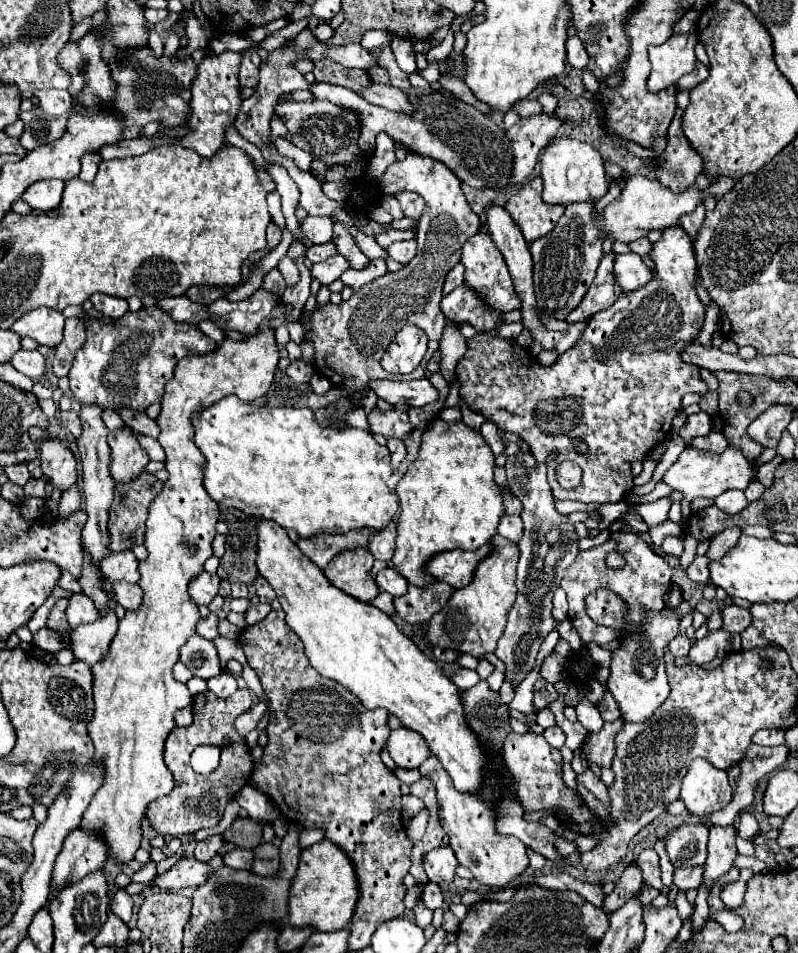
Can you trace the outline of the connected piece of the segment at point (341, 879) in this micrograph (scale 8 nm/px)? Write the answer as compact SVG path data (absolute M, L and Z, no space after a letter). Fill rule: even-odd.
M322 839L320 843L306 847L302 851L288 899L288 917L292 927L296 929L310 927L316 933L340 931L350 923L356 899L358 899L358 883L354 867L350 859L336 849L332 841Z

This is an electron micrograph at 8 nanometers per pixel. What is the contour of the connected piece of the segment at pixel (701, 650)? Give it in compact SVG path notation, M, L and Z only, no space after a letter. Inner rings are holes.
M724 629L714 631L714 633L706 635L704 639L696 641L692 645L692 649L688 653L688 661L690 661L690 665L710 663L720 649L724 649L724 651L738 651L740 649L740 635L728 633Z

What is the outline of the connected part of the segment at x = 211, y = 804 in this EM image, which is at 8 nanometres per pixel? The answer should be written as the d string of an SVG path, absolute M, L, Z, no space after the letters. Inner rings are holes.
M240 687L234 695L222 699L212 695L210 691L198 693L192 703L194 721L190 727L176 727L168 739L164 749L164 763L174 775L174 791L156 799L148 807L148 819L152 823L152 829L156 829L160 835L192 835L200 829L214 827L222 815L226 805L236 797L236 793L248 783L252 771L254 771L254 757L250 753L250 747L246 745L246 739L236 733L234 719L248 711L252 707L252 693L246 687ZM230 737L234 743L230 747L222 747L224 739ZM198 745L218 745L222 747L220 765L210 775L200 775L190 765L190 755L194 747Z

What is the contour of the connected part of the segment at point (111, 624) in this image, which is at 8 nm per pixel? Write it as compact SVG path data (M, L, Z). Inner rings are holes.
M100 571L100 579L104 579L104 589L108 591L108 611L104 611L104 615L98 615L94 623L80 627L80 631L72 631L74 657L88 665L94 665L100 659L104 659L104 655L108 653L108 645L116 635L116 627L118 627L118 617L114 613L118 603L110 595L112 583L108 581L108 577L104 577L102 571Z

